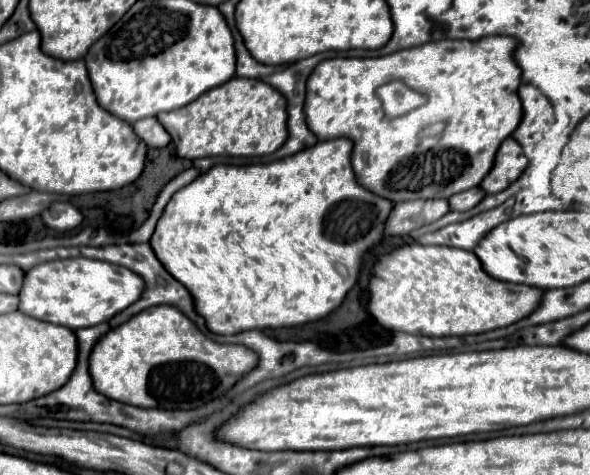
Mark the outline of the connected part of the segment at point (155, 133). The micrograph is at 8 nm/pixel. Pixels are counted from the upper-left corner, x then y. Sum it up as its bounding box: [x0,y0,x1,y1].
[133,117,169,147]

